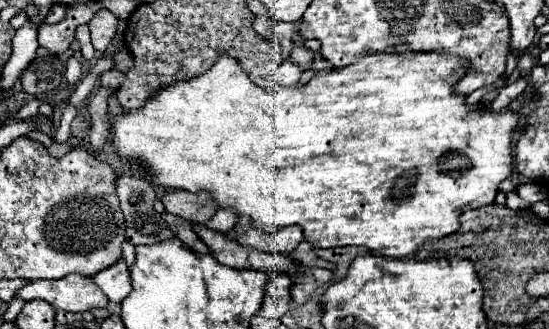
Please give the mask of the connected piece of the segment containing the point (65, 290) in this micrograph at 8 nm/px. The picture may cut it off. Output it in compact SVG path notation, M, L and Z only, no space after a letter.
M78 273L66 275L64 279L56 279L56 281L48 281L48 279L30 281L16 295L22 297L24 301L44 299L52 307L70 313L84 313L94 307L108 305L108 297L94 283L94 279Z

